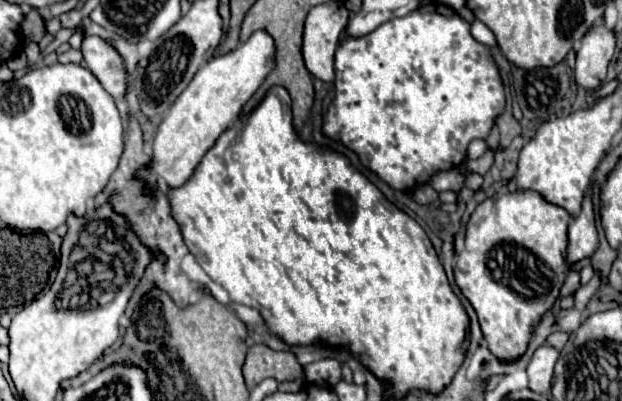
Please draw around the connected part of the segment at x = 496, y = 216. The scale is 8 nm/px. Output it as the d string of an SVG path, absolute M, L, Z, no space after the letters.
M516 190L482 202L468 226L466 248L456 262L456 284L478 314L488 350L500 362L518 360L534 336L536 324L554 308L570 270L570 214L544 202L538 192Z

